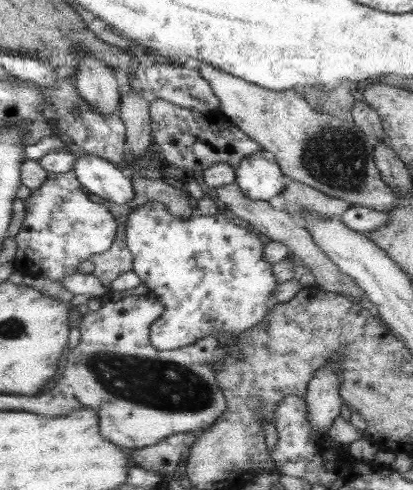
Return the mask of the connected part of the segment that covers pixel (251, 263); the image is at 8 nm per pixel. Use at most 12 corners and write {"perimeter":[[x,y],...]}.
{"perimeter":[[222,214],[129,215],[159,351],[262,324],[277,276]]}

